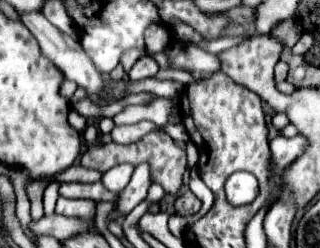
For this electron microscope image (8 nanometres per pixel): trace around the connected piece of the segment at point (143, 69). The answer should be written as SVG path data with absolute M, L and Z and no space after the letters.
M142 56L134 66L132 66L132 70L130 70L130 80L142 80L142 78L152 78L152 76L156 76L156 72L158 72L158 64L154 62L154 58L152 56Z

